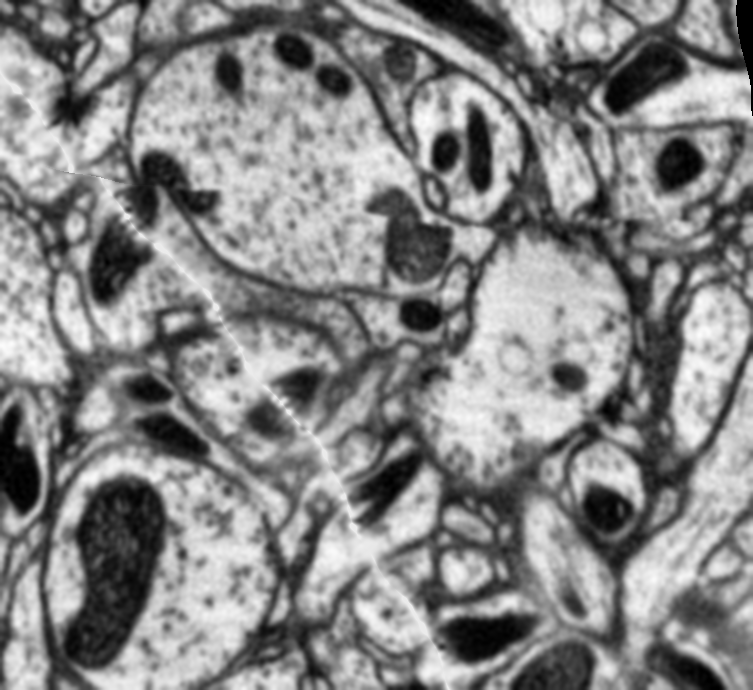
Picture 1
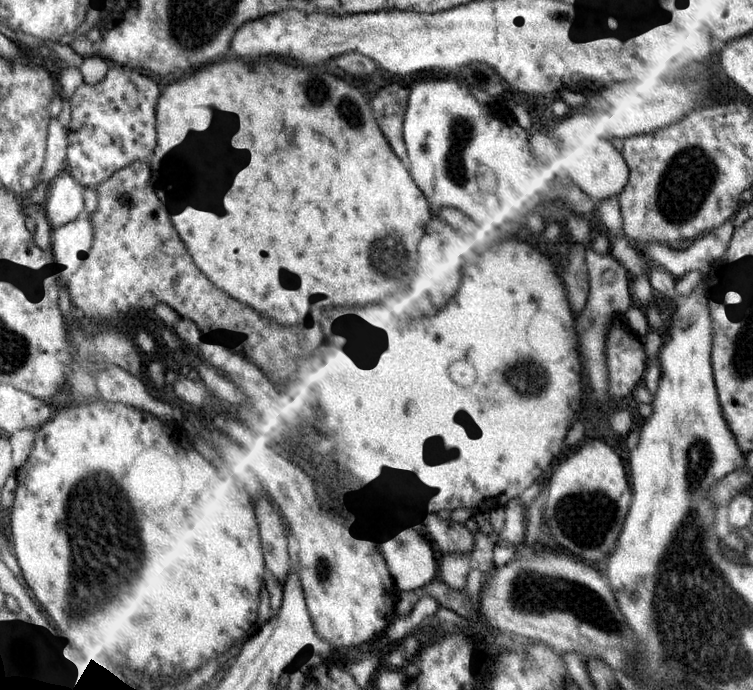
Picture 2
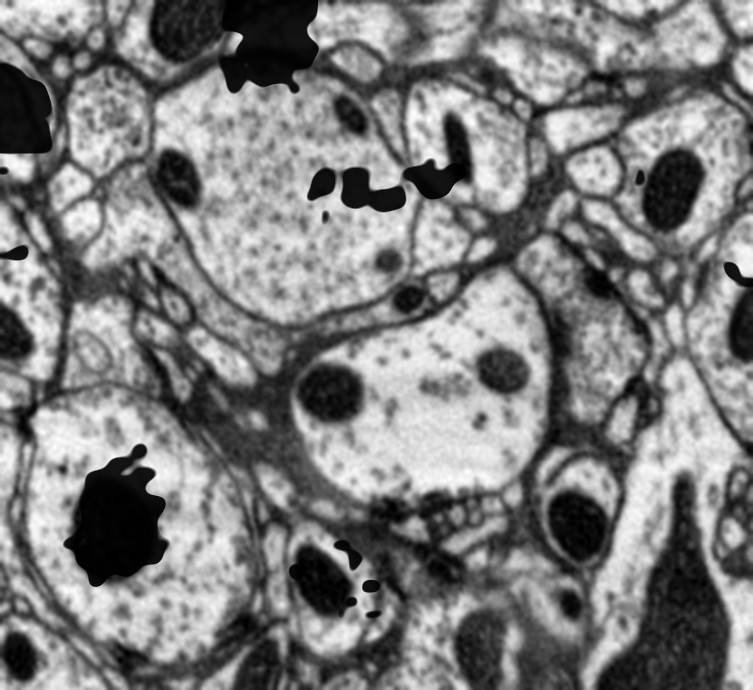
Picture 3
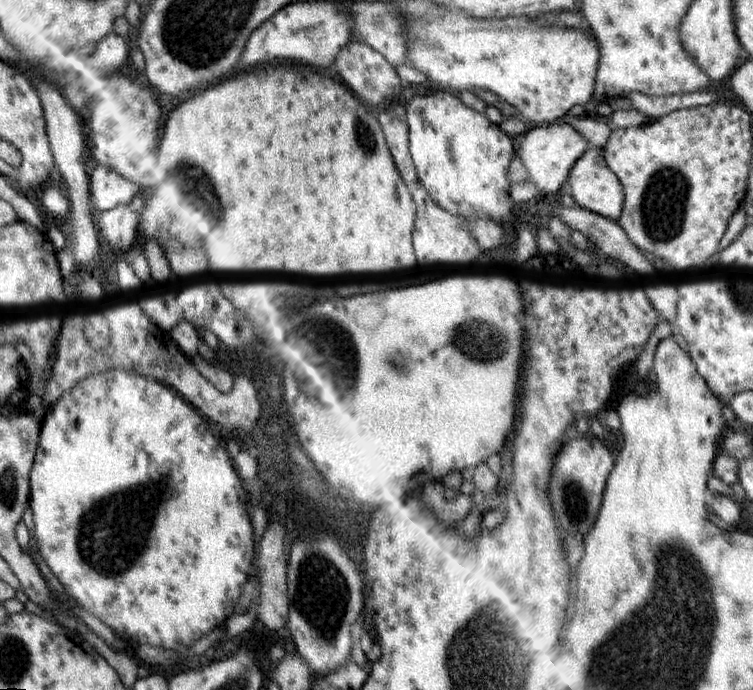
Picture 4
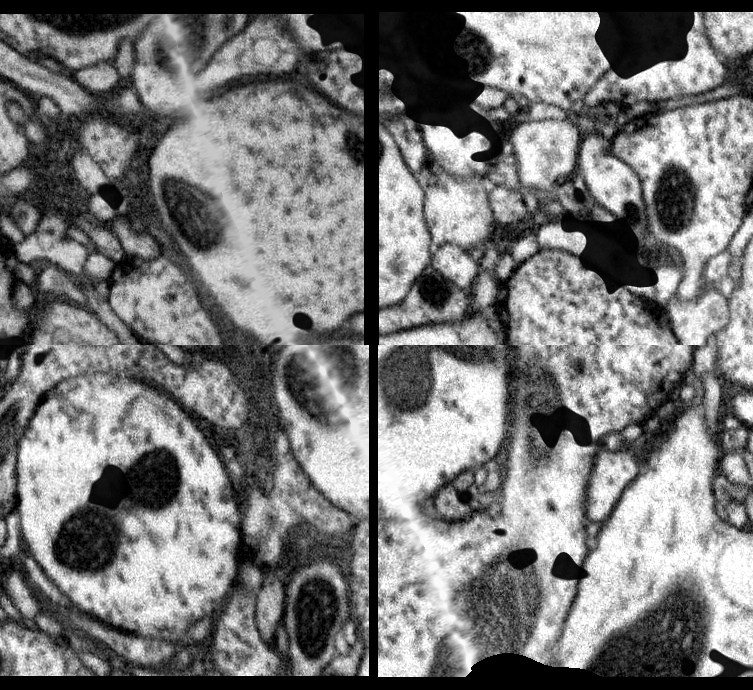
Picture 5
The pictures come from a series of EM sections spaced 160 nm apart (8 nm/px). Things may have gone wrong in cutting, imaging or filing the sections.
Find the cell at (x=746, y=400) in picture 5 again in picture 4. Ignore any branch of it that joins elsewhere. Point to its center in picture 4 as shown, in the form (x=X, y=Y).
(x=751, y=408)

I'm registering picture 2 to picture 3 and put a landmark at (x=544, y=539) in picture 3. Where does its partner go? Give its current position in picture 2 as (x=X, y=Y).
(x=551, y=536)

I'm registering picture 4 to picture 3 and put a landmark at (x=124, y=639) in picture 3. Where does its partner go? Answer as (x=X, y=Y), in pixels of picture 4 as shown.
(x=128, y=632)

